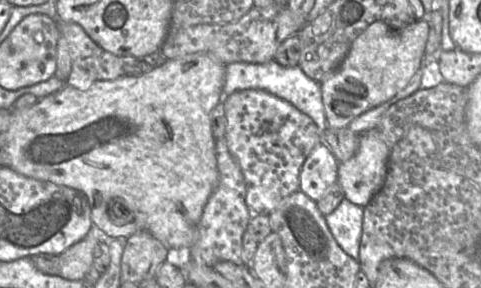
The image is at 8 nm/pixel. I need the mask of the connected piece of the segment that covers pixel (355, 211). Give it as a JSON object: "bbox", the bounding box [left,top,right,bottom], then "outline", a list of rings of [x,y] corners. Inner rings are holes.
{"bbox":[324,198,363,261],"outline":[[[343,198],[336,209],[324,218],[337,244],[347,255],[358,261],[363,207]]]}

